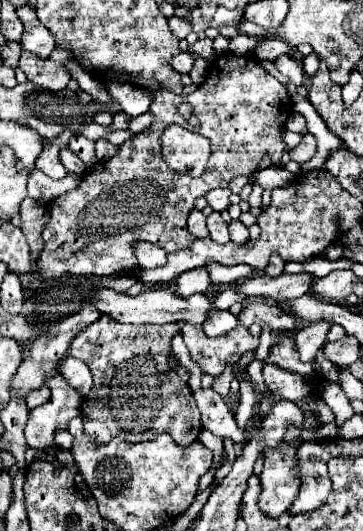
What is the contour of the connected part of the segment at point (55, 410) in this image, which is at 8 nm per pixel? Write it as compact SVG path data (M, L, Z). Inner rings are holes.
M60 373L50 377L46 383L52 391L52 397L48 405L40 405L30 411L30 419L24 429L28 445L36 449L54 445L56 431L68 429L70 419L80 413L80 399L76 397L76 391L72 391L70 385L64 383L64 377L60 377Z

